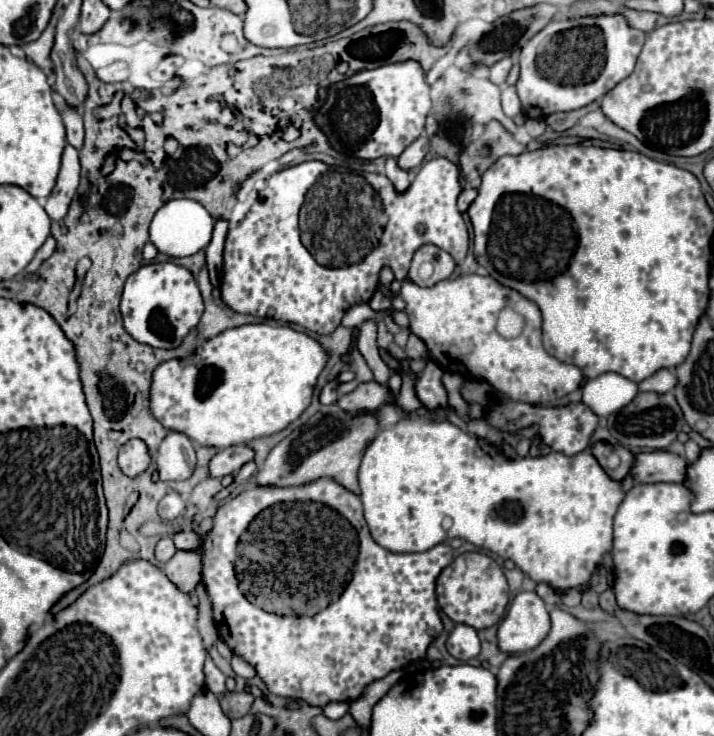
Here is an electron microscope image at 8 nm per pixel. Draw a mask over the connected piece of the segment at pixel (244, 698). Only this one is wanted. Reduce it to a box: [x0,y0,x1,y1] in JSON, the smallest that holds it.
[220,692,254,720]

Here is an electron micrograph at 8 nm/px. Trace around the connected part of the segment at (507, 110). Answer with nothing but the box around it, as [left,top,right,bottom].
[502,86,520,118]

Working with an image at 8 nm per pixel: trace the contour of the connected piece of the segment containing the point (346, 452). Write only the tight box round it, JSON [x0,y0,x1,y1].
[254,406,378,494]

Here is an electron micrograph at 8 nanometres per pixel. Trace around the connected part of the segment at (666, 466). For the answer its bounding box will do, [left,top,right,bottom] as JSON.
[630,450,688,484]

